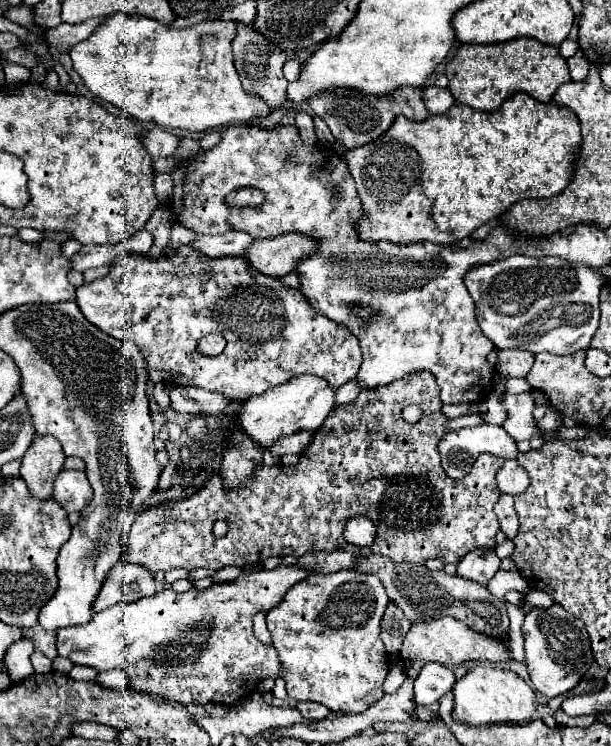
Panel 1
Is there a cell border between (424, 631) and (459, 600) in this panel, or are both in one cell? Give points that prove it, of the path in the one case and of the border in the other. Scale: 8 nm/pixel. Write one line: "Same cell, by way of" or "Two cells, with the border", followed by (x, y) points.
Two cells, with the border (413, 623), (451, 616), (460, 622), (464, 622), (464, 624), (467, 624), (472, 630), (480, 634), (485, 634), (495, 638), (497, 641), (508, 644)

